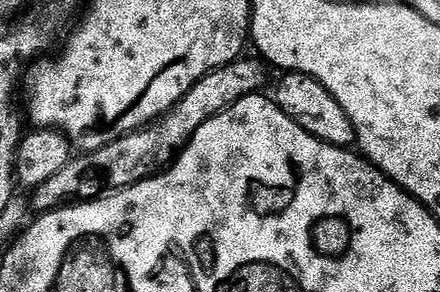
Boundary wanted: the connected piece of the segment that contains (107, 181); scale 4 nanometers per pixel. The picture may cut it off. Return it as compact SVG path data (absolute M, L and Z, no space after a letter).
M241 58L221 68L207 72L169 112L163 112L157 120L143 128L128 132L122 138L110 142L93 152L80 152L53 174L42 186L31 189L30 208L33 213L53 212L69 202L94 200L105 194L119 192L156 175L176 159L181 148L210 117L224 112L234 102L247 96L255 96L268 80L269 69L260 58Z

